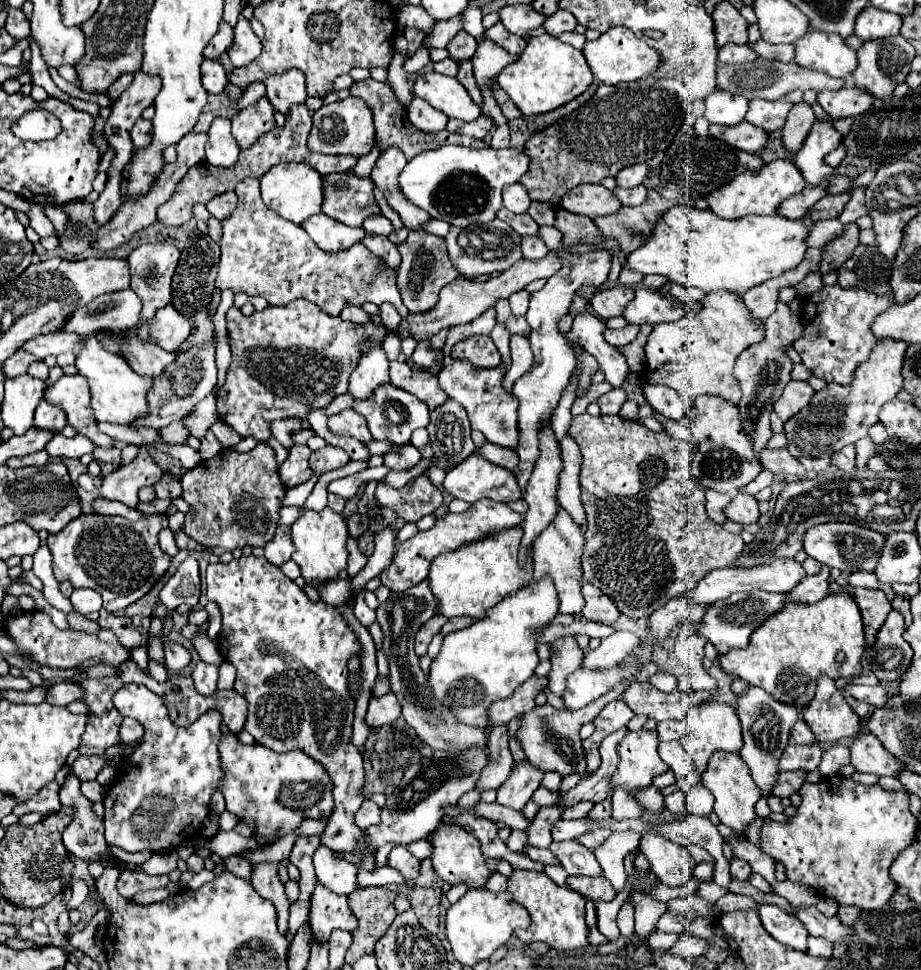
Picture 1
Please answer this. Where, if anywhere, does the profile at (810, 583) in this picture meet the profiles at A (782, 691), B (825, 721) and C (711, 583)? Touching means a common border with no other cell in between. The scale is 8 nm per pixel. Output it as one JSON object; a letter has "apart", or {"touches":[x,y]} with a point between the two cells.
{"A":{"touches":[807,604]},"B":"apart","C":{"touches":[796,584]}}

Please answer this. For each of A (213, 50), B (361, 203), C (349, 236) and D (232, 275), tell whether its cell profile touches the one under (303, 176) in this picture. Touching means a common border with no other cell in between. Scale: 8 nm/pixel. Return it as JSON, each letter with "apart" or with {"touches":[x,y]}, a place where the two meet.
{"A":"apart","B":{"touches":[324,193]},"C":{"touches":[310,216]},"D":{"touches":[272,209]}}

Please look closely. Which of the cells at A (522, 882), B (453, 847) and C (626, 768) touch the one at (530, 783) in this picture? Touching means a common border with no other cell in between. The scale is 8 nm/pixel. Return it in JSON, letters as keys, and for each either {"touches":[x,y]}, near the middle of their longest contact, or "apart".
{"A":"apart","B":"apart","C":"apart"}

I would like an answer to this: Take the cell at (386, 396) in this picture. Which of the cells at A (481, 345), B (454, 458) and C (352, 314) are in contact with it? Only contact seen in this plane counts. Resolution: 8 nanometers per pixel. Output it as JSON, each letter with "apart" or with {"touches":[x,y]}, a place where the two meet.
{"A":"apart","B":{"touches":[429,418]},"C":"apart"}

